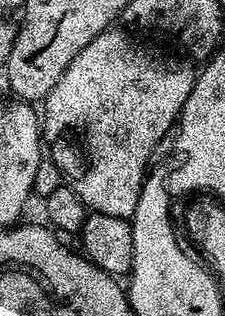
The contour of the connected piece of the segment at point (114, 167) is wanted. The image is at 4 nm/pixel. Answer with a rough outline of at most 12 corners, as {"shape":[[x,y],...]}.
{"shape":[[101,32],[42,103],[87,209],[131,219],[197,71]]}

